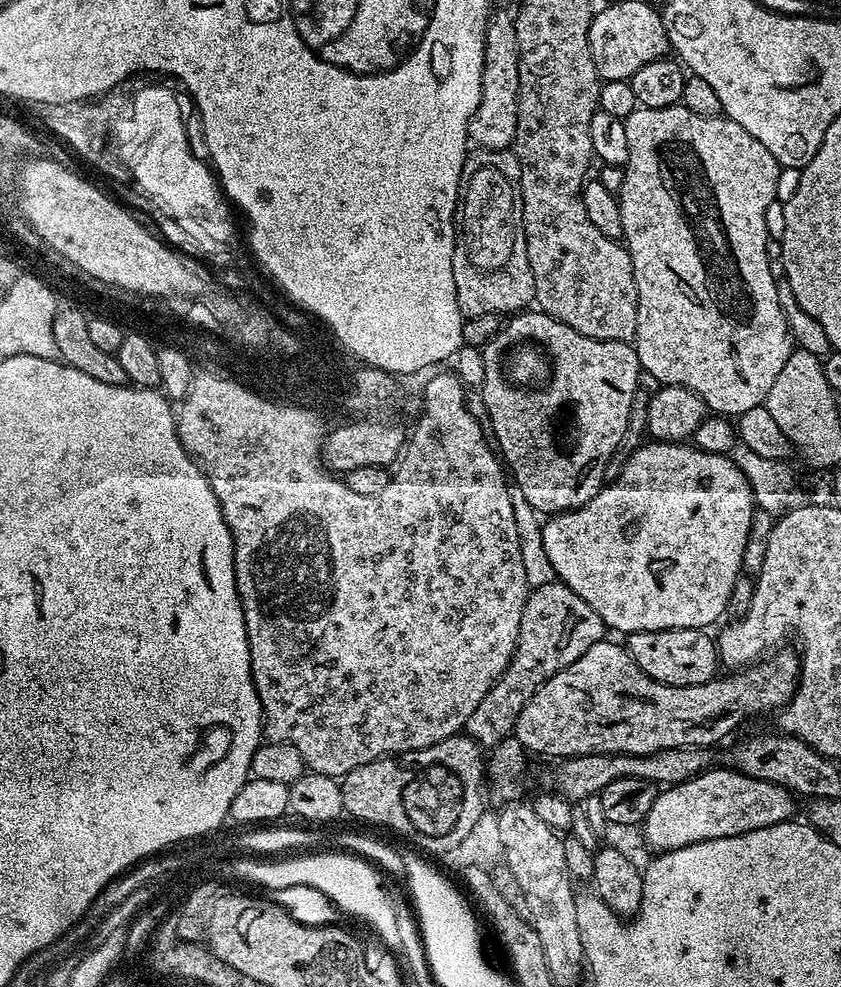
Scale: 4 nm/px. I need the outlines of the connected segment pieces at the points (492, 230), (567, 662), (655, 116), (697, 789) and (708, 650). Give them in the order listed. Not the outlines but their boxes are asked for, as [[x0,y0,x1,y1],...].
[[452,151,536,318],[463,582,606,749],[618,106,794,418],[642,766,797,853],[626,628,718,686]]

